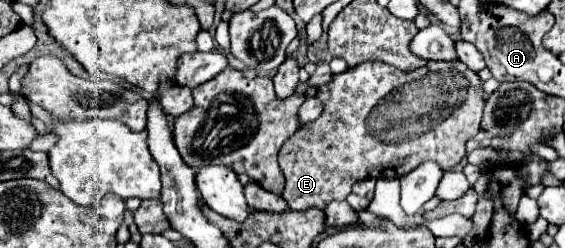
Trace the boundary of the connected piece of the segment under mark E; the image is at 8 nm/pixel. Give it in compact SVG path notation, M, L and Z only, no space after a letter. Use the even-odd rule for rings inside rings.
M364 61L354 69L334 75L332 83L318 89L318 97L324 103L324 113L316 121L306 123L292 137L292 141L286 141L278 155L280 169L286 177L286 189L282 197L286 199L292 211L304 211L310 207L326 209L330 201L344 201L352 185L360 179L402 177L428 159L436 161L444 171L452 169L466 155L466 141L478 133L482 121L482 109L484 109L482 81L462 61L454 61L454 63L428 61L426 67L414 71L400 71L382 61ZM398 123L402 131L400 135L384 135L394 131L394 125L398 127Z

